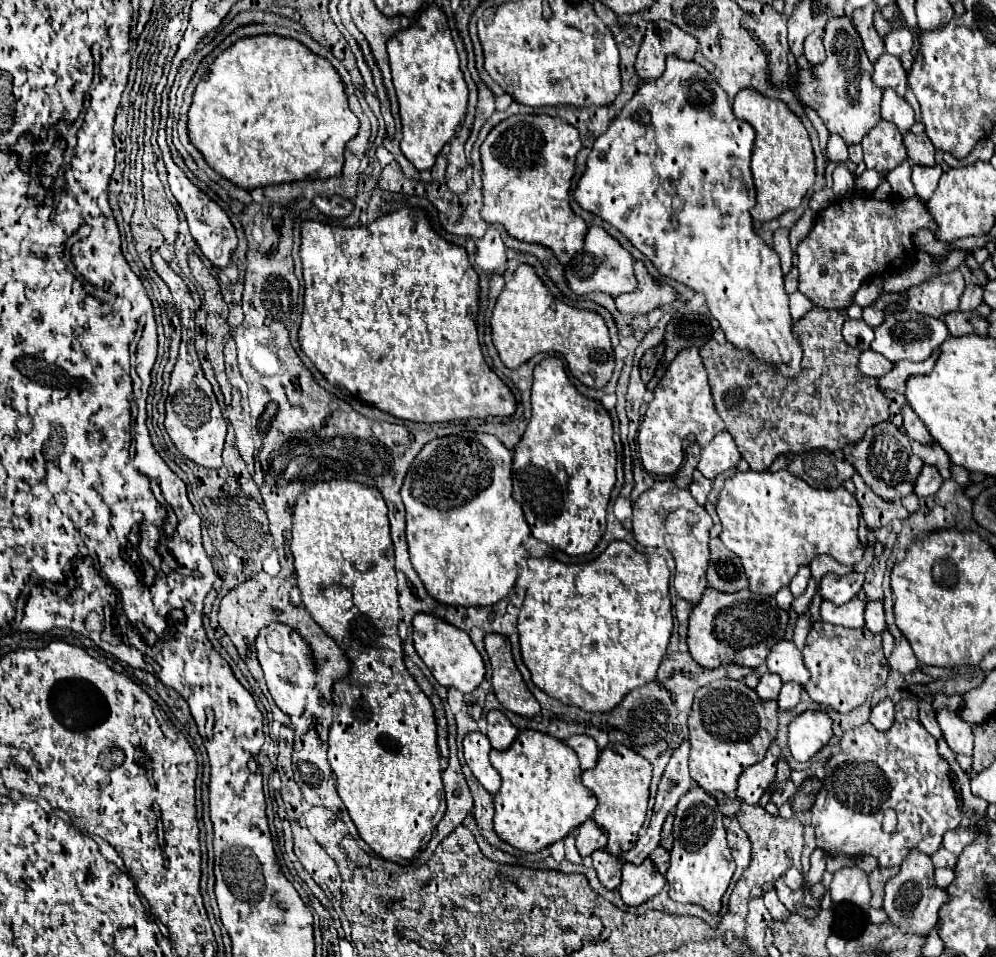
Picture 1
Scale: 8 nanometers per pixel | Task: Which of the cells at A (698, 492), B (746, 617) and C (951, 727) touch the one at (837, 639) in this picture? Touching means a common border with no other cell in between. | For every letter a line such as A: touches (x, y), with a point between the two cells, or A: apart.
A: apart
B: apart
C: apart

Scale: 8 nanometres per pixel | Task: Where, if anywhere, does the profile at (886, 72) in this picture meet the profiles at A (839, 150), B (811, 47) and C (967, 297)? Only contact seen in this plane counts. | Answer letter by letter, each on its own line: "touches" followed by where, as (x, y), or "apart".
A: apart
B: apart
C: apart

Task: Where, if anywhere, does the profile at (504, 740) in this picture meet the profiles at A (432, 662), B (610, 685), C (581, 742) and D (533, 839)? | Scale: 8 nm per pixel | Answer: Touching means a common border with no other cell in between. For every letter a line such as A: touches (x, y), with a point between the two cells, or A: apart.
A: apart
B: apart
C: apart
D: touches (507, 747)

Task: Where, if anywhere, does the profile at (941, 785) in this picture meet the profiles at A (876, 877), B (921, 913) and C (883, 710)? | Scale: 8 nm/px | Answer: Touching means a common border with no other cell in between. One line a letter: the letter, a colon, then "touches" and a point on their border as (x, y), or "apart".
A: touches (887, 866)
B: touches (911, 849)
C: touches (892, 722)

